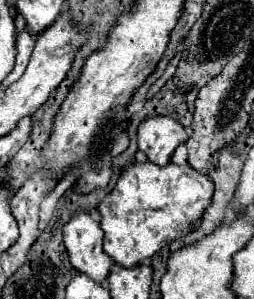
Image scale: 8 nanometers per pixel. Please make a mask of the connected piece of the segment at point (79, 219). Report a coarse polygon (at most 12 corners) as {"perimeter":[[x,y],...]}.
{"perimeter":[[80,211],[64,225],[70,265],[104,283],[102,229]]}

